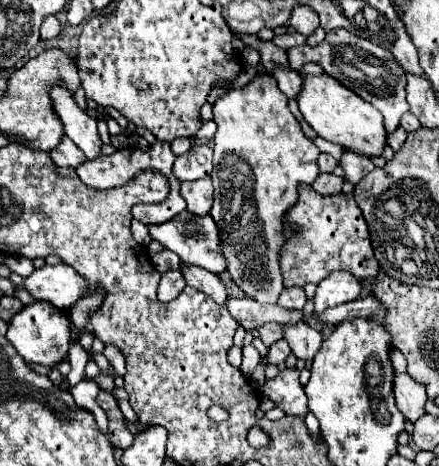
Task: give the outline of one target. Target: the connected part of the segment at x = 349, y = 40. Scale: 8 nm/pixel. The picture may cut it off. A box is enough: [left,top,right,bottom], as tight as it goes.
[287,29,409,135]

